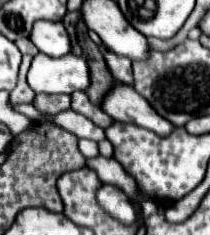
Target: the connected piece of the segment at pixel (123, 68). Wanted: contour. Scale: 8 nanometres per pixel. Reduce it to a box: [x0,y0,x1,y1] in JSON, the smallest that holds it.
[101,45,133,85]

